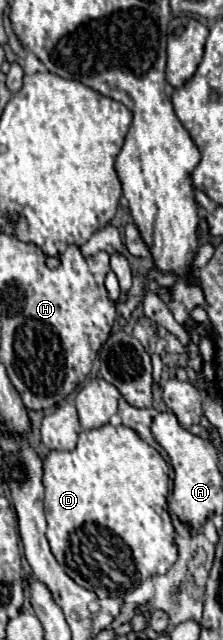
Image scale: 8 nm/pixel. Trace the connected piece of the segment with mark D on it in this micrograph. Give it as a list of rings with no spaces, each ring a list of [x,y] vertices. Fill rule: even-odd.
[[[104,424],[102,428],[94,428],[90,432],[80,432],[78,436],[78,446],[72,452],[58,452],[52,450],[46,458],[44,458],[44,488],[46,488],[46,496],[44,496],[44,512],[46,512],[46,520],[48,520],[48,530],[46,530],[46,538],[50,542],[50,550],[56,558],[56,562],[64,568],[64,572],[82,588],[92,590],[98,596],[98,588],[108,590],[108,596],[118,598],[124,596],[128,590],[136,588],[136,584],[140,584],[144,578],[154,576],[154,574],[164,574],[174,562],[176,562],[176,546],[174,546],[174,528],[172,528],[172,520],[168,514],[168,504],[166,504],[166,496],[168,496],[168,464],[166,460],[160,456],[160,452],[152,446],[148,446],[144,440],[140,440],[140,436],[136,436],[136,432],[132,432],[132,428],[128,426],[112,426],[112,424]]]

